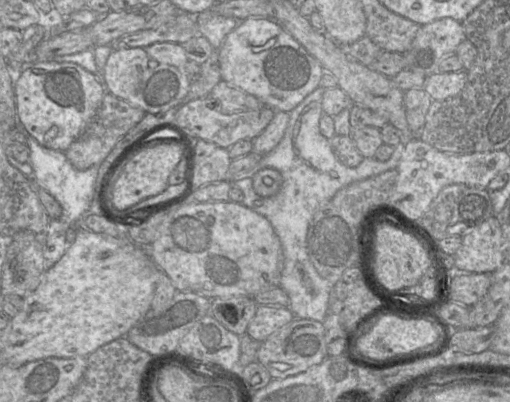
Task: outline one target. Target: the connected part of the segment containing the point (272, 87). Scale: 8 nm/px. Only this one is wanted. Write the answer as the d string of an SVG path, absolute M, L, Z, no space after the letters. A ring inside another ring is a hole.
M249 17L239 22L218 49L222 81L251 94L266 106L290 112L319 87L324 69L273 18Z

